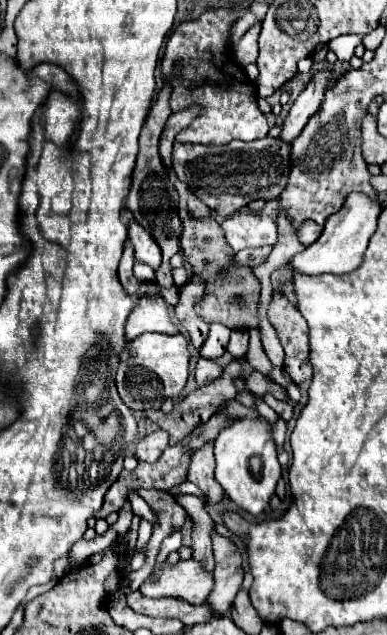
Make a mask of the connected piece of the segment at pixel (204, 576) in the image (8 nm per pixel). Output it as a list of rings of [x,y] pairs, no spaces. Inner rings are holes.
[[[194,559],[170,565],[164,561],[154,569],[154,577],[142,583],[144,597],[178,597],[192,605],[202,605],[212,591],[212,575]]]

